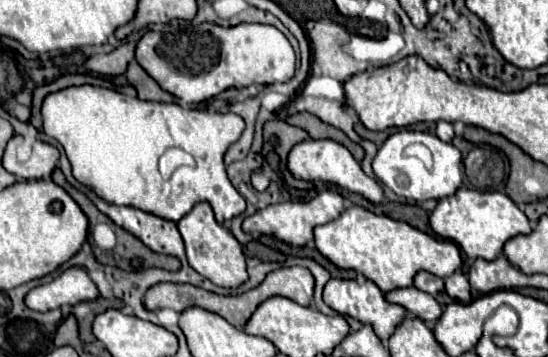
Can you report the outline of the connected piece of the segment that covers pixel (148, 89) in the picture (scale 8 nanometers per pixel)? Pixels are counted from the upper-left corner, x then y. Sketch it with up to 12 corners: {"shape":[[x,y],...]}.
{"shape":[[136,61],[126,77],[140,99],[178,101],[166,93]]}

